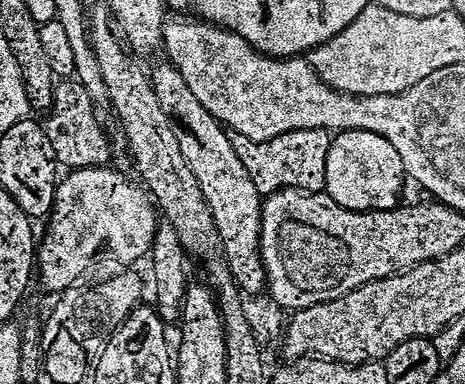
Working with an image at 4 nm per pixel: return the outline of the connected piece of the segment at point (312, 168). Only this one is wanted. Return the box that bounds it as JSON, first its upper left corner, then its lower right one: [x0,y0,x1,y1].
[231,130,333,195]

